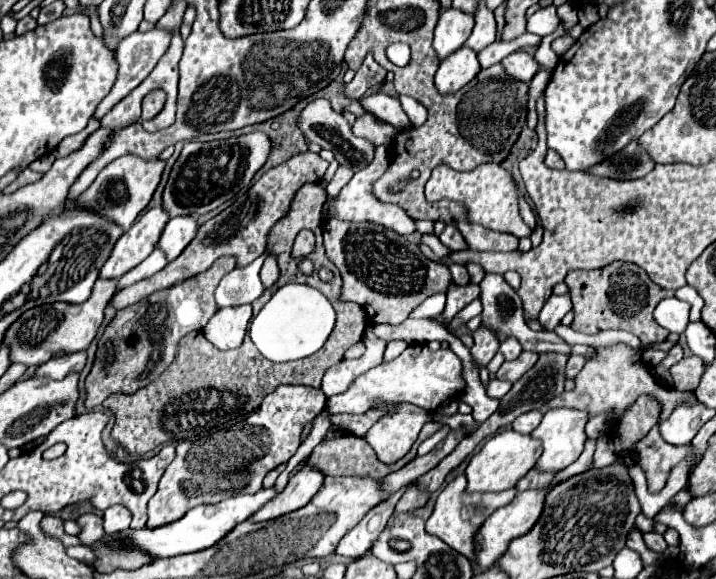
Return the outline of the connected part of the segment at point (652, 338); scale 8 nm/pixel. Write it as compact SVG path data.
M613 262L591 272L571 270L565 276L565 284L569 286L569 294L573 300L573 330L583 334L597 334L601 330L625 330L635 334L645 346L667 340L669 332L655 322L653 310L663 298L673 296L673 292L651 282L647 272L637 264Z

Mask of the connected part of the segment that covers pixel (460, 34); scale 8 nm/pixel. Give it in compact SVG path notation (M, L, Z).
M447 8L441 14L439 24L435 28L433 48L435 48L437 56L443 60L445 56L449 56L457 48L461 48L465 44L465 40L469 38L473 24L475 24L475 20L471 14L461 12L457 8Z

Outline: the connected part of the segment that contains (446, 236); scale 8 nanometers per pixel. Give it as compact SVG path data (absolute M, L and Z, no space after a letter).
M445 226L445 230L439 234L439 240L451 248L452 251L467 250L469 246L463 242L463 236L461 232L455 228L455 226Z

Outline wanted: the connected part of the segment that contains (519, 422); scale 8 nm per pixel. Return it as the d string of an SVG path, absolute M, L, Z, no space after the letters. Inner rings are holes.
M531 410L531 412L525 412L525 414L517 416L511 426L513 426L513 430L517 430L521 434L531 434L539 426L541 418L543 418L541 410Z

